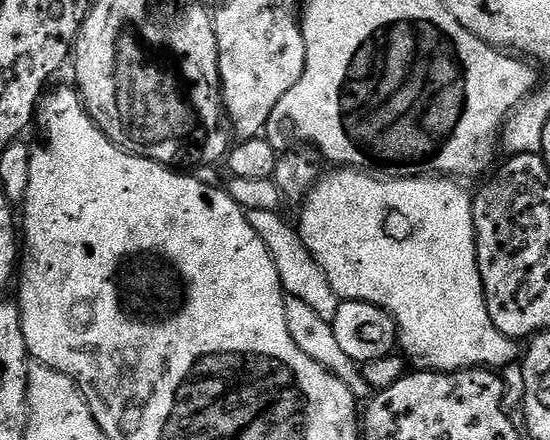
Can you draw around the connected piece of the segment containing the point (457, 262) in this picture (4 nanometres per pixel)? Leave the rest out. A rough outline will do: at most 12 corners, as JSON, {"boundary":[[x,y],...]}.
{"boundary":[[320,175],[299,232],[225,184],[284,293],[384,308],[419,370],[503,370],[472,193]]}

